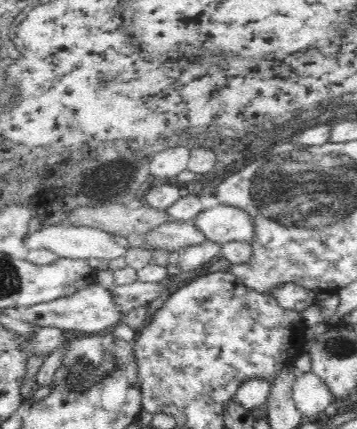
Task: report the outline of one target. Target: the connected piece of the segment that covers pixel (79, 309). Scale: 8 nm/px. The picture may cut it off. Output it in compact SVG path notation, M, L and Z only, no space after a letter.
M95 282L75 292L70 297L59 298L51 302L43 302L33 306L19 306L17 310L21 312L21 320L37 326L53 326L59 328L66 334L86 334L97 335L98 333L112 330L120 324L124 315L117 305L113 293Z

